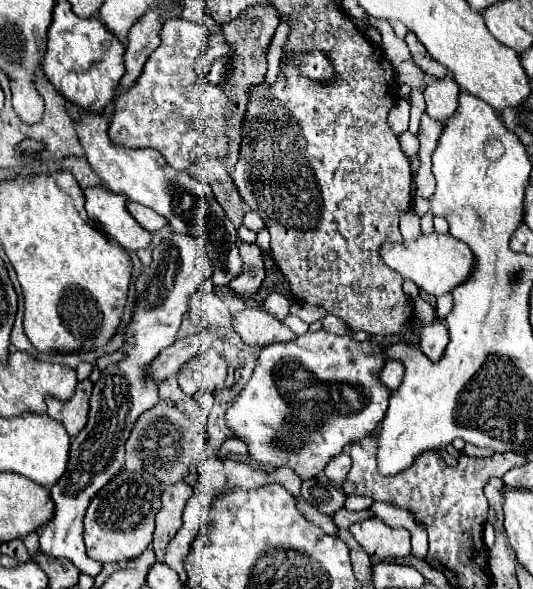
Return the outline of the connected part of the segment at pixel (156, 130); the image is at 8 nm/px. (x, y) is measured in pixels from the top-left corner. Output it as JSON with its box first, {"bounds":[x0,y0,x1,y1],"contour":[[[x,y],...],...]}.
{"bounds":[108,19,232,171],"contour":[[[168,19],[162,27],[162,43],[160,47],[148,57],[142,75],[136,79],[132,89],[120,91],[114,105],[114,115],[108,127],[108,135],[114,145],[130,147],[130,149],[156,149],[166,159],[166,163],[178,171],[190,171],[194,161],[202,155],[226,159],[228,155],[228,117],[232,115],[228,105],[230,99],[224,93],[224,87],[216,87],[200,79],[196,71],[196,59],[208,49],[208,33],[204,25],[184,21],[184,19]]]}

